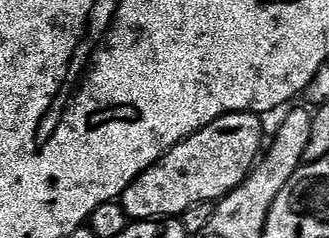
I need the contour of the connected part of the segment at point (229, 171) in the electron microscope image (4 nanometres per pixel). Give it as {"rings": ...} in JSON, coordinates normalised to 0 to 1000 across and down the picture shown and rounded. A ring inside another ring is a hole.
{"rings":[[[696,471],[657,496],[657,513],[620,529],[571,584],[550,588],[535,618],[511,630],[450,714],[438,714],[438,731],[416,739],[383,786],[365,828],[365,853],[377,866],[386,908],[407,933],[541,916],[559,882],[596,866],[596,849],[632,849],[635,840],[660,849],[678,824],[690,824],[708,790],[745,765],[751,731],[772,710],[790,668],[790,643],[802,622],[796,504],[793,483],[769,471]]]}

